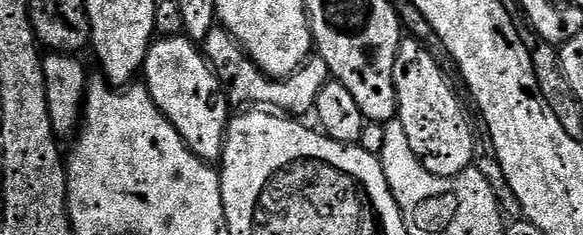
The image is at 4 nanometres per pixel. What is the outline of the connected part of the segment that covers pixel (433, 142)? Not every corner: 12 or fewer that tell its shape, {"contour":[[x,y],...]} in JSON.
{"contour":[[417,39],[396,55],[396,120],[432,175],[471,168],[475,130]]}

